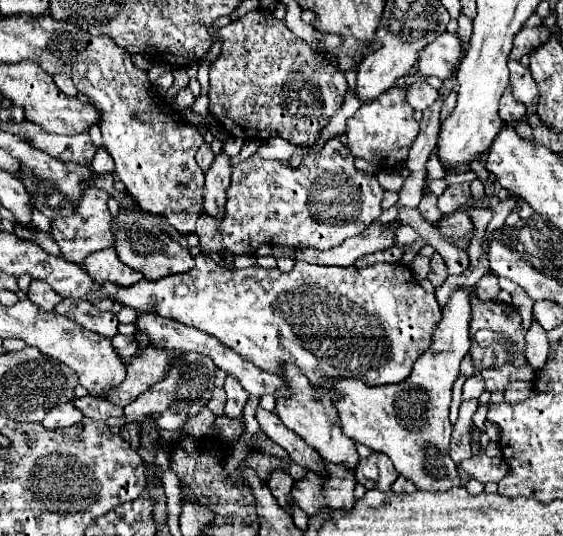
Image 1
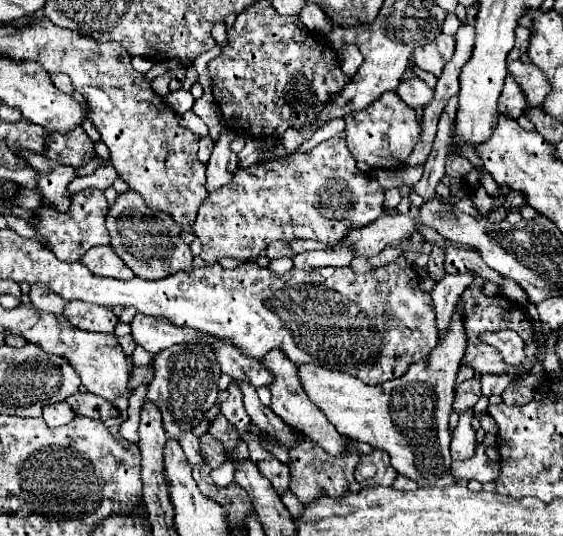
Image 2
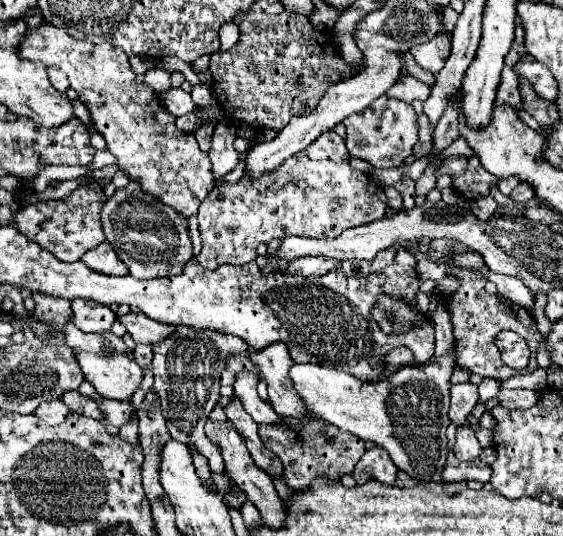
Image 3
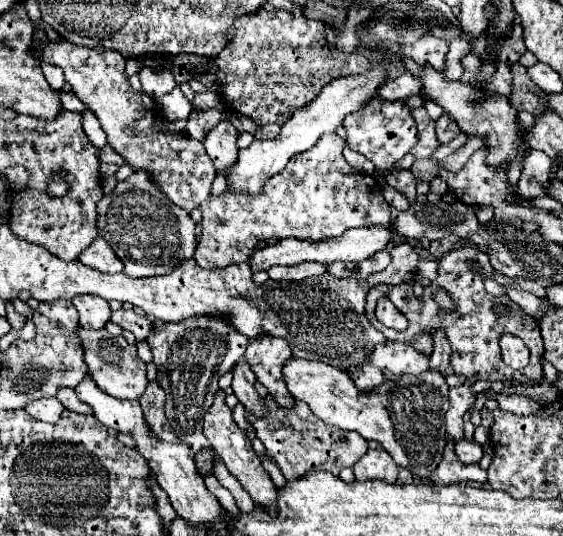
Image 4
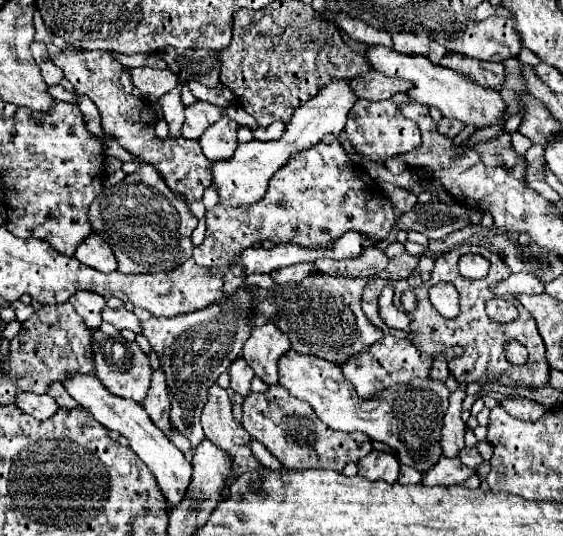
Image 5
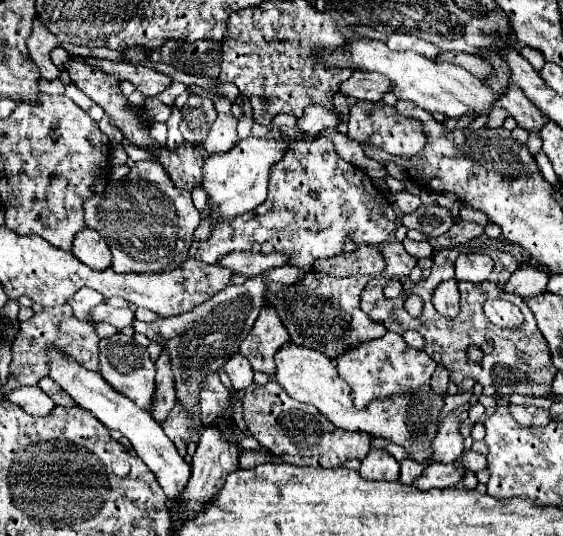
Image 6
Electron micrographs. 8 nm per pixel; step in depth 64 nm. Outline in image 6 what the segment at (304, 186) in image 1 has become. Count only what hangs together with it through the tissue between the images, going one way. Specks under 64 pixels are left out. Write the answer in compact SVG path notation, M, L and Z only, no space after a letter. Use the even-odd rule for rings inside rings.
M290 138L288 150L272 166L266 202L236 220L228 220L228 224L220 222L216 232L200 244L196 260L216 264L228 252L242 252L250 250L252 244L272 242L276 252L288 256L288 266L310 272L314 260L344 252L348 240L356 246L380 246L390 238L394 228L396 216L392 204L374 188L364 170L336 154L330 140L316 138L304 142Z

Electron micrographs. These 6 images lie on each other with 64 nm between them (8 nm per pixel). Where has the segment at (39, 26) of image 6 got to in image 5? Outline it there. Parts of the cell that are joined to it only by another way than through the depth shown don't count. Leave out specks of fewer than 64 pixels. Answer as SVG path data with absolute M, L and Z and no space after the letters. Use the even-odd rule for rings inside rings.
M32 42L32 44L30 44L30 50L32 50L32 54L34 54L36 64L38 64L40 70L42 70L44 82L50 84L50 56L48 56L46 44L42 44L42 42Z

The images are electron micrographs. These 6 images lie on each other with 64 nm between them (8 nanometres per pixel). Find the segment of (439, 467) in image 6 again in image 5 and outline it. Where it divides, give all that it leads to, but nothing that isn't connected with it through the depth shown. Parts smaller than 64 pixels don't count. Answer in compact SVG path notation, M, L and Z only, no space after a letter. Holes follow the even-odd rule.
M440 458L422 478L422 486L454 486L454 484L462 484L466 478L470 478L472 474L476 474L470 468L464 468L464 464L456 458L456 460L446 460Z

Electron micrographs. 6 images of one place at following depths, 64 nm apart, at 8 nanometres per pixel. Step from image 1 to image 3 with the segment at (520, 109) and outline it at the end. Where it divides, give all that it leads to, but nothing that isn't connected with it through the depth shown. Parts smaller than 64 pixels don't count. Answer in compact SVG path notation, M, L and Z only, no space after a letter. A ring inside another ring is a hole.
M504 66L502 70L502 78L500 78L500 84L496 88L496 98L500 100L500 104L508 102L512 108L520 110L520 96L518 96L518 76L512 68Z

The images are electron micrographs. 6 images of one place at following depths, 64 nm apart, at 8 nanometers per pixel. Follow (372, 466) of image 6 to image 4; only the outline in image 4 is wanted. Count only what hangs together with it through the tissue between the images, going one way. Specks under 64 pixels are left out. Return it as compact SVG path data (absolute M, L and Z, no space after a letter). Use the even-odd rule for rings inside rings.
M368 450L364 458L354 466L356 480L384 480L388 484L396 482L398 466L386 450Z

